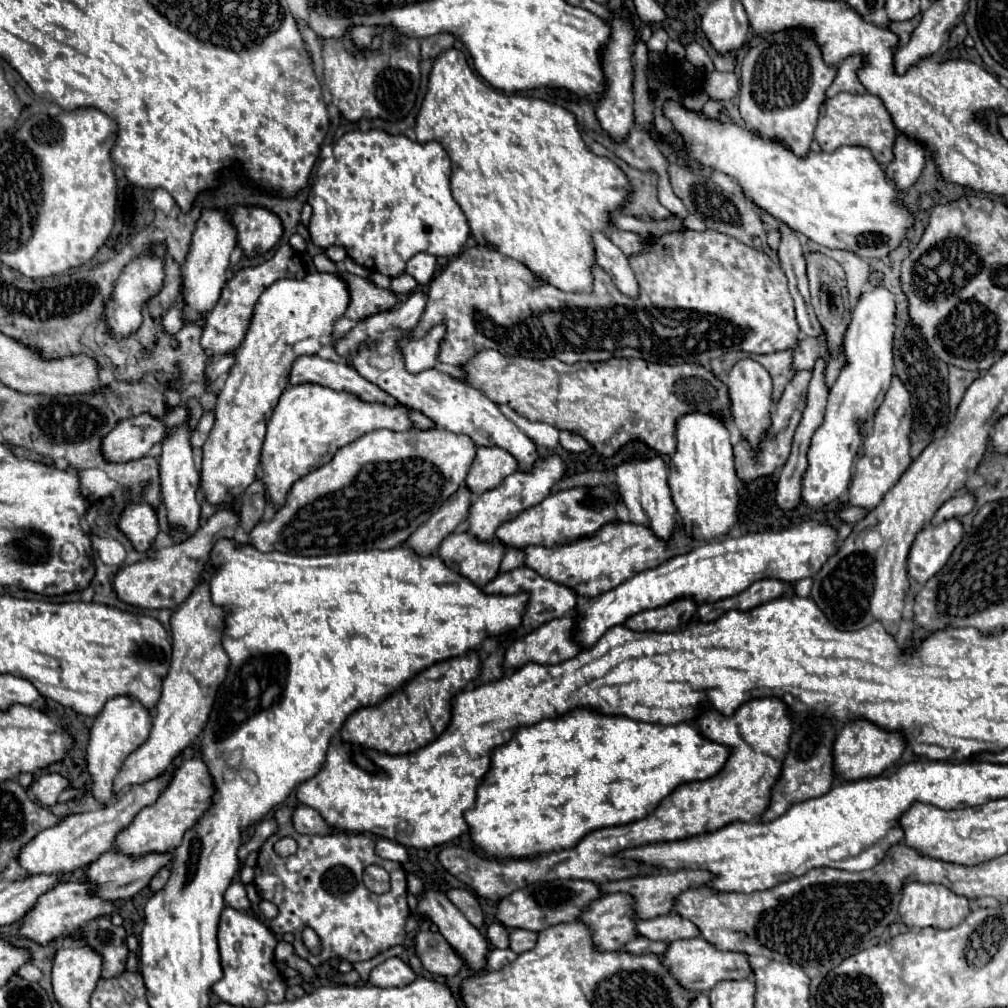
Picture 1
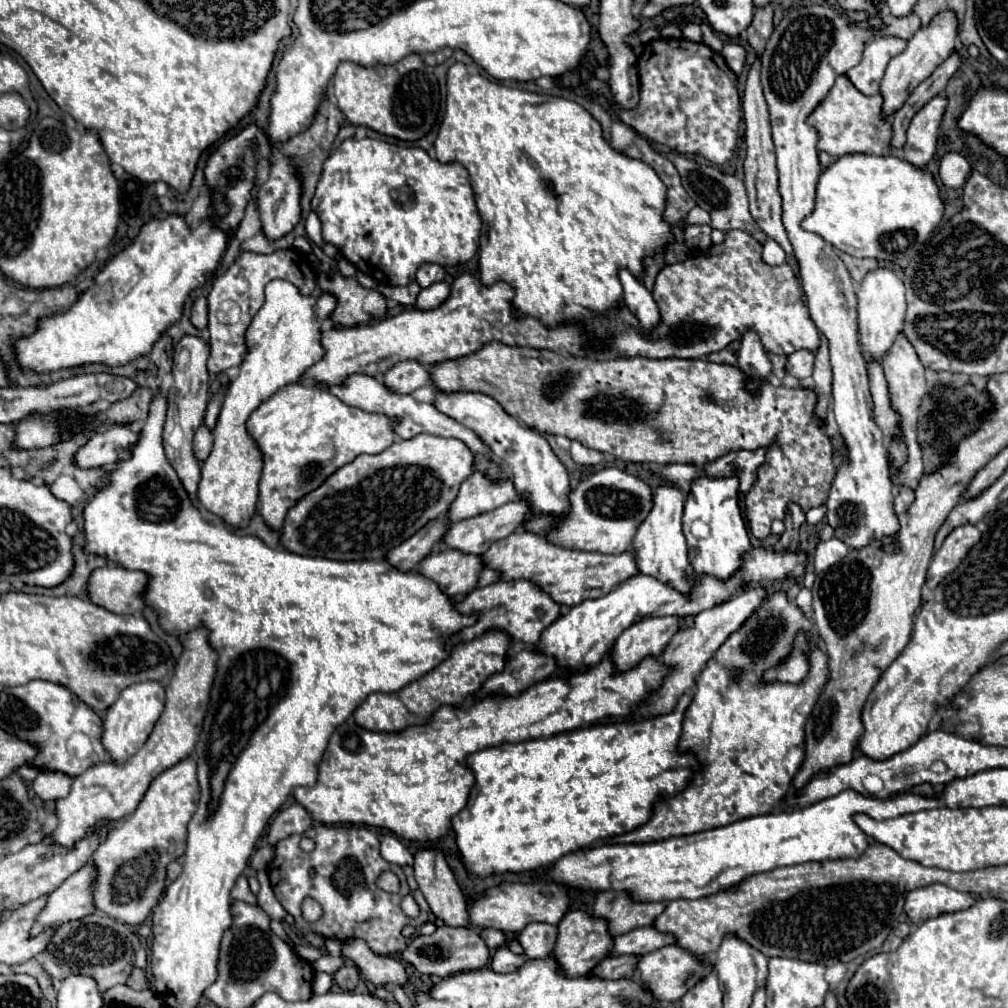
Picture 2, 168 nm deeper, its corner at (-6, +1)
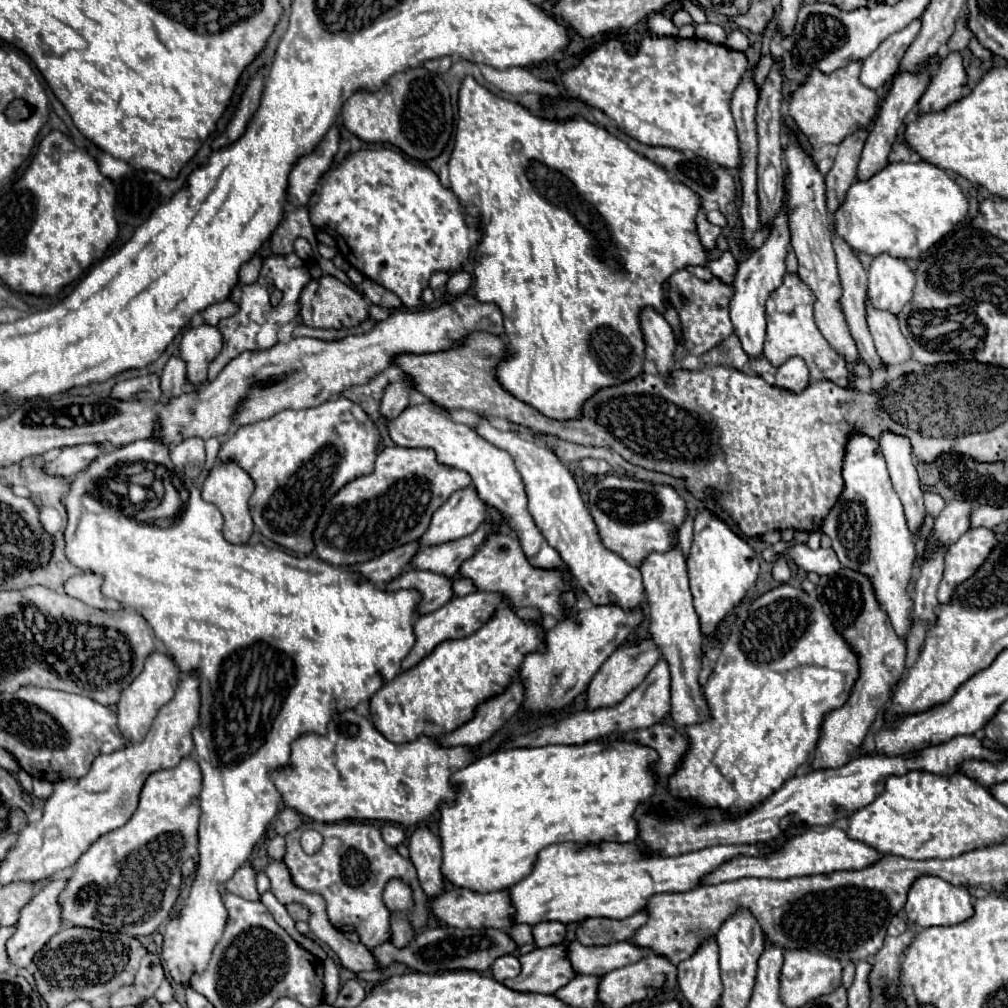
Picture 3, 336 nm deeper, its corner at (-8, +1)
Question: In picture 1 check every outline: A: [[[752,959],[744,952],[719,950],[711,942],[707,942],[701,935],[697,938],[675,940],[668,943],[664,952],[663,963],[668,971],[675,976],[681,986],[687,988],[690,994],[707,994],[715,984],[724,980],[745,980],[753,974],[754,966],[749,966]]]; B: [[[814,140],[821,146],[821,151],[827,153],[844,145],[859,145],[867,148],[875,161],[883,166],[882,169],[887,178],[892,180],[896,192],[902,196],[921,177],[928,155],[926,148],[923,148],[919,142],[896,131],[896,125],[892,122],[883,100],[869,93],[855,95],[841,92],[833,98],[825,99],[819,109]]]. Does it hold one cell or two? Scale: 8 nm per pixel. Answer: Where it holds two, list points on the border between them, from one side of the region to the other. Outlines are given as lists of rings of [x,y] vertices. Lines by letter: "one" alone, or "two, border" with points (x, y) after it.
A: one
B: two, border (898, 133), (892, 147), (893, 159), (883, 166)

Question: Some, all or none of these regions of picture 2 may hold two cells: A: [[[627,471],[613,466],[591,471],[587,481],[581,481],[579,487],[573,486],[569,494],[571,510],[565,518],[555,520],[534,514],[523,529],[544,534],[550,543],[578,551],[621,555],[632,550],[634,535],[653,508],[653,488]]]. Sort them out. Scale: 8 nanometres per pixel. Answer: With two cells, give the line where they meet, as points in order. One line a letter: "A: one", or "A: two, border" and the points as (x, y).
A: one

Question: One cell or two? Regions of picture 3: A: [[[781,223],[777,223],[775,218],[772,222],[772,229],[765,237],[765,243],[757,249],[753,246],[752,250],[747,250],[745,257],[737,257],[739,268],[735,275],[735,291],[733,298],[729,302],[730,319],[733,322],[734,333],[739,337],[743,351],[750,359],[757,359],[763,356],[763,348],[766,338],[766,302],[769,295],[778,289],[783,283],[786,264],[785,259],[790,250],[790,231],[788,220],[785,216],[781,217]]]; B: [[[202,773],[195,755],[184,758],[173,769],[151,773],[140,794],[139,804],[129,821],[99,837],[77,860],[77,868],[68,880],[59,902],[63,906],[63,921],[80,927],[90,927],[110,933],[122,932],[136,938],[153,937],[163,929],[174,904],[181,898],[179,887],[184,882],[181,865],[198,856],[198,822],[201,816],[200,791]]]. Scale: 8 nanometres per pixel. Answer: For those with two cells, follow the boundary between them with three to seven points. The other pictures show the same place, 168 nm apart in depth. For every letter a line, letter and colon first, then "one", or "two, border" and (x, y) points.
A: one
B: one

